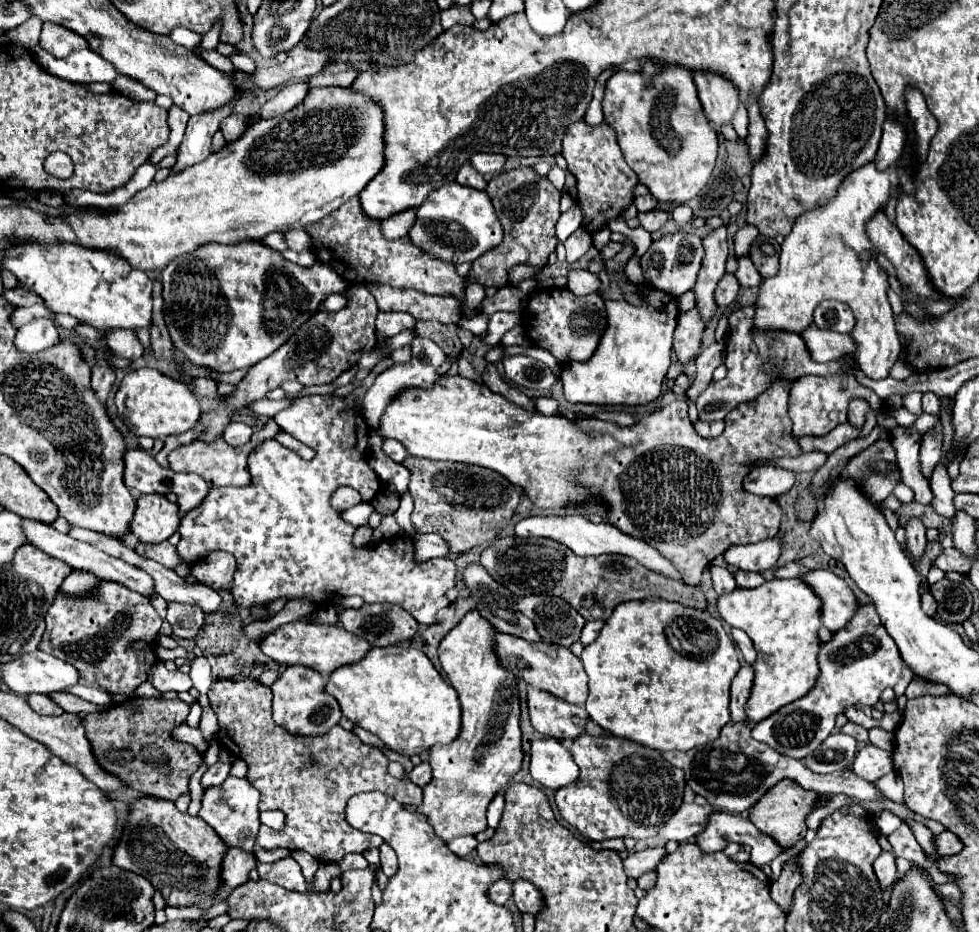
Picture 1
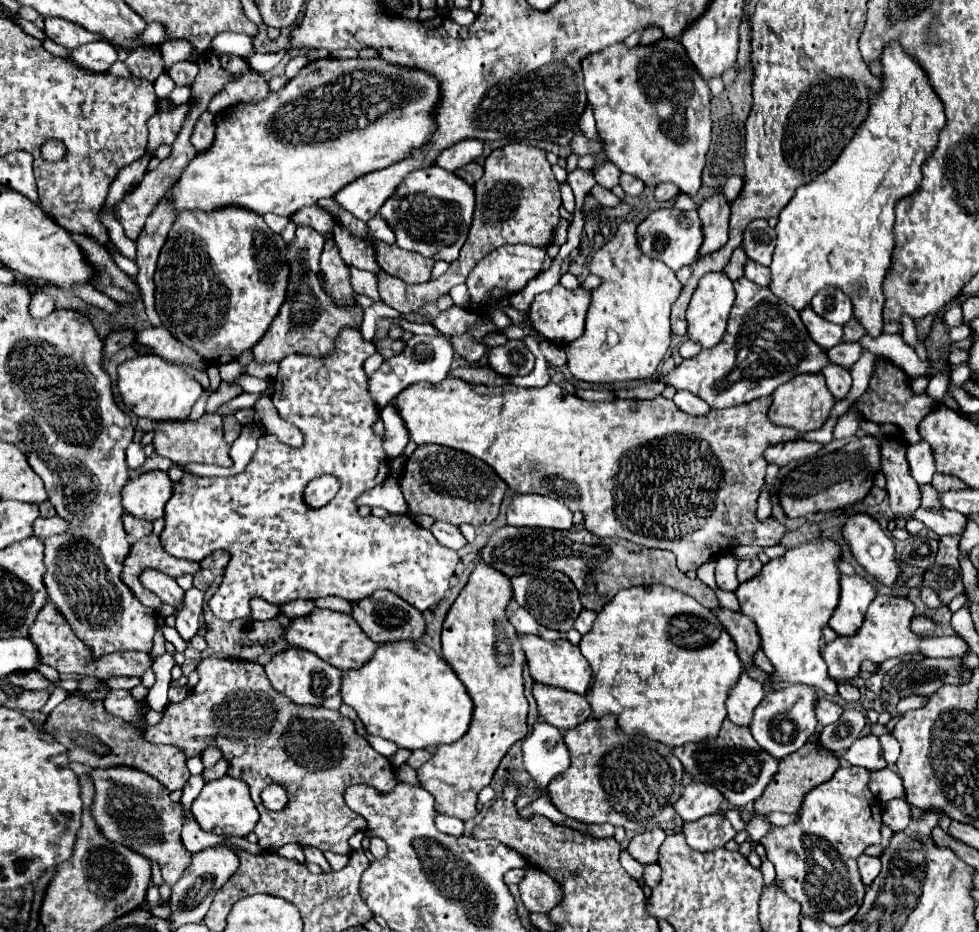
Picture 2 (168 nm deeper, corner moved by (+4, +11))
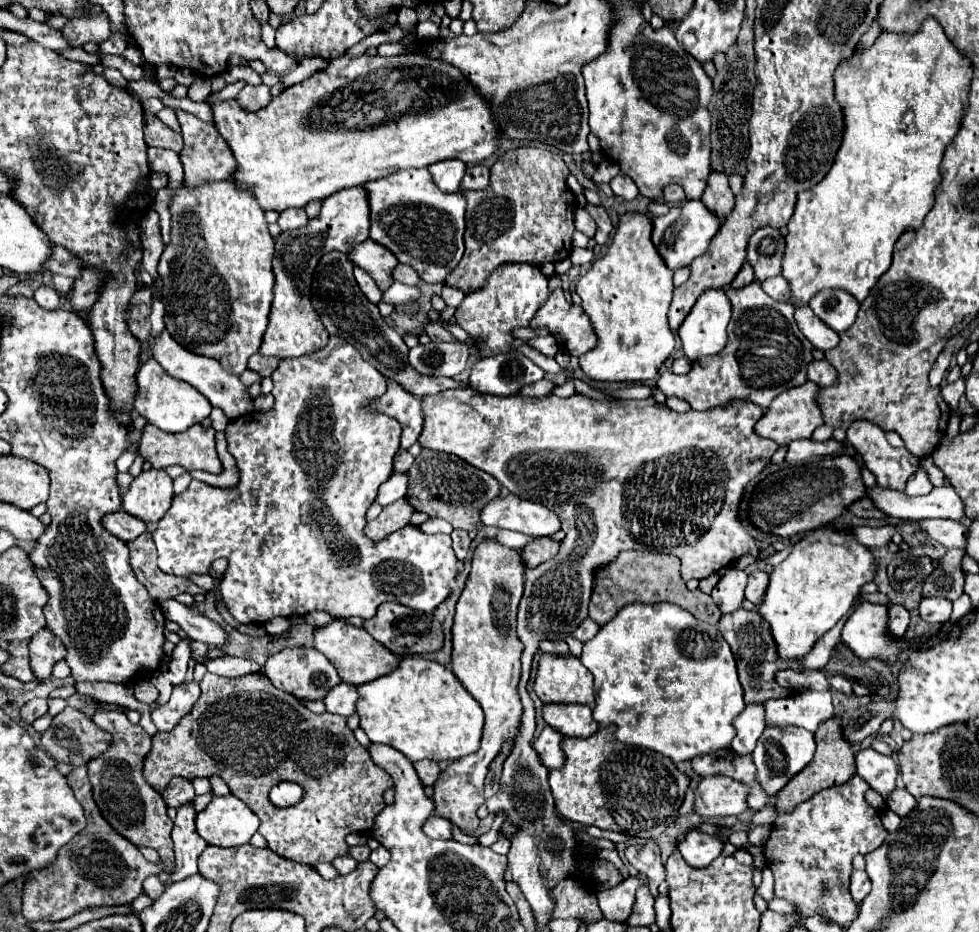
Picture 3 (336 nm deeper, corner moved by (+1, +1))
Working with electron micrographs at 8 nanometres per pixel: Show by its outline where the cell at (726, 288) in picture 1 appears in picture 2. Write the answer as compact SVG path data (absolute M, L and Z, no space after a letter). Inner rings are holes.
M709 272L701 278L691 302L689 302L689 310L687 310L687 336L689 340L695 340L699 342L703 348L713 348L725 328L727 328L727 316L729 316L729 310L733 306L733 300L735 300L735 290L733 290L733 282L727 278L725 272Z

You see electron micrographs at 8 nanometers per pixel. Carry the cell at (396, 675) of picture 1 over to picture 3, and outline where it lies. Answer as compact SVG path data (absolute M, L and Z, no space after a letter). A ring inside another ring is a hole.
M420 656L402 658L400 666L394 672L360 684L358 694L360 698L356 702L356 710L360 716L360 728L368 734L370 742L388 744L400 750L410 762L418 762L424 758L434 762L454 762L458 758L474 754L480 748L480 736L484 726L484 712L480 704L468 694L468 690L460 684L450 668L444 668L434 660L426 660Z

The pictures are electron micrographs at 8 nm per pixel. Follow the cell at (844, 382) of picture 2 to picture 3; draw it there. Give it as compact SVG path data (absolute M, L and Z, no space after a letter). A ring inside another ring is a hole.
M814 360L808 366L808 378L818 386L830 386L836 382L836 370L826 360Z

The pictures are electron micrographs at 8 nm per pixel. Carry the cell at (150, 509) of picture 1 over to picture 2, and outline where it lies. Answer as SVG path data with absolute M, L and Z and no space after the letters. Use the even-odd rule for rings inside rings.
M143 472L131 478L123 488L123 508L127 514L155 522L165 516L165 504L173 492L167 472Z

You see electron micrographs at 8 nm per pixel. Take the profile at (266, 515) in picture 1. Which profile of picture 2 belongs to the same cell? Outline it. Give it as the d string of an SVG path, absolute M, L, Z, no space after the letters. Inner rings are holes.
M349 328L337 338L337 352L333 356L313 358L291 354L281 360L271 398L279 416L305 434L303 448L291 448L275 436L265 434L241 474L229 478L183 476L181 482L175 484L173 496L165 506L165 530L161 534L161 546L165 552L193 562L199 562L217 548L231 554L231 562L225 568L223 582L213 596L213 604L209 602L209 608L217 618L225 622L247 618L251 612L249 600L255 596L281 606L299 598L317 600L331 594L355 602L375 590L391 590L419 612L425 612L435 610L449 590L449 580L459 564L455 550L441 546L429 530L415 524L415 520L407 514L389 514L385 518L361 518L357 514L355 498L389 476L389 462L385 460L381 448L383 438L377 438L371 430L373 422L379 418L379 410L369 398L367 374L363 372L363 362L375 350L373 342L365 342L359 332ZM323 474L335 474L341 480L341 488L337 498L315 510L305 504L303 490L311 480Z

